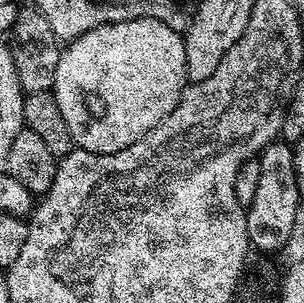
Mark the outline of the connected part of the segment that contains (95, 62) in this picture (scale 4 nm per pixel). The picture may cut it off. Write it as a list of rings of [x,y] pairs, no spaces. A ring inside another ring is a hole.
[[[133,18],[129,22],[113,22],[105,26],[97,26],[85,34],[81,34],[75,40],[70,41],[59,53],[53,91],[57,98],[57,106],[61,106],[61,115],[65,117],[65,122],[69,126],[69,134],[75,139],[76,145],[82,151],[96,152],[97,154],[117,154],[117,150],[125,150],[129,146],[133,146],[133,142],[145,138],[145,134],[149,134],[149,130],[153,130],[153,126],[160,124],[179,105],[179,96],[183,92],[186,80],[187,71],[185,70],[183,36],[178,32],[174,32],[169,26],[165,26],[165,22],[160,20]]]

